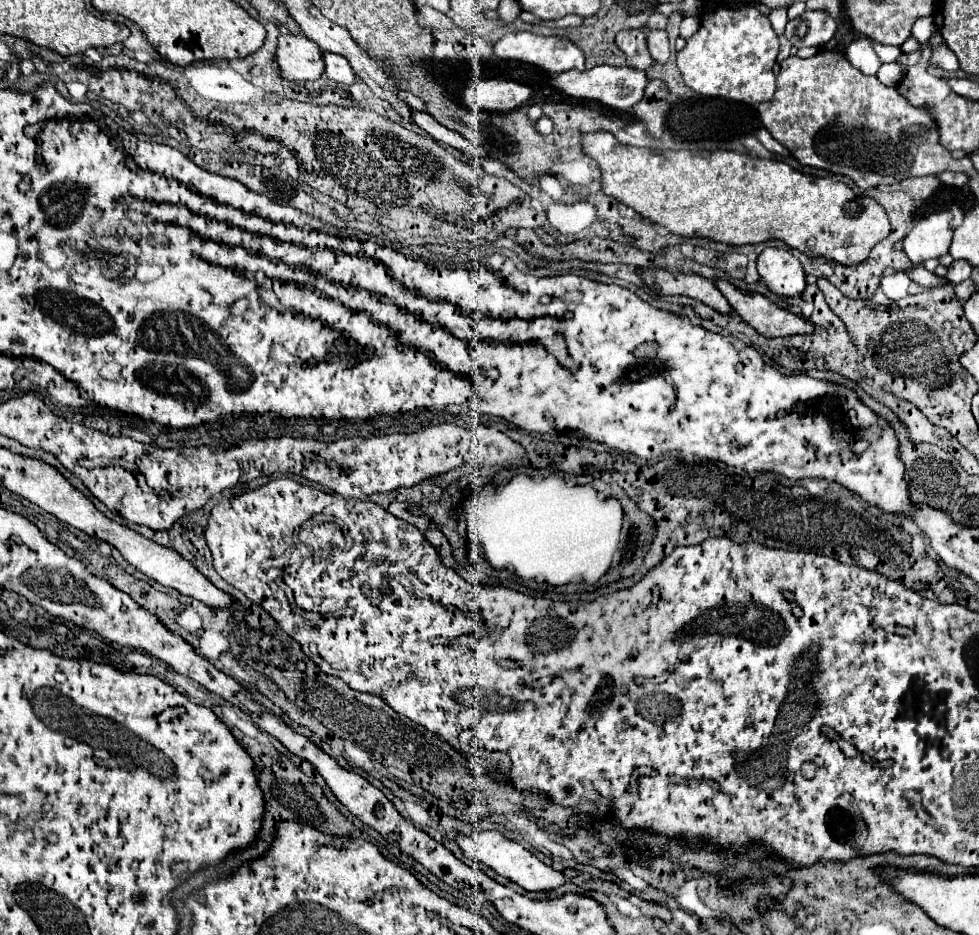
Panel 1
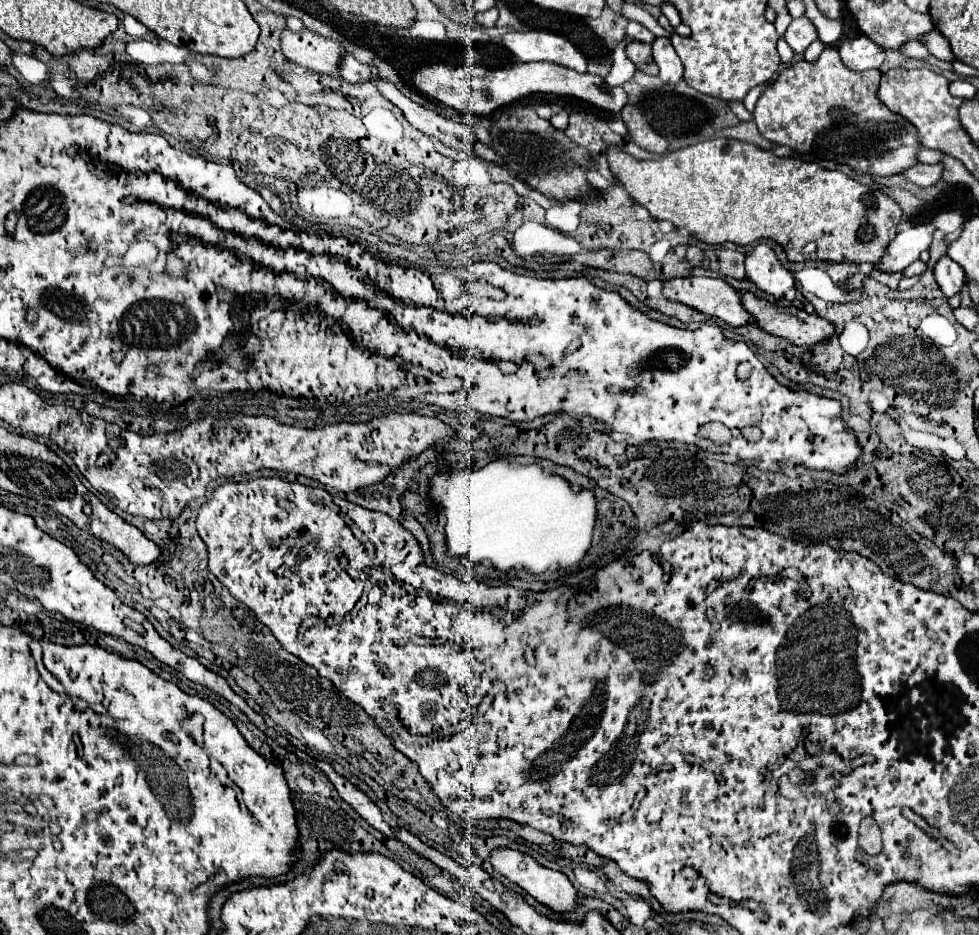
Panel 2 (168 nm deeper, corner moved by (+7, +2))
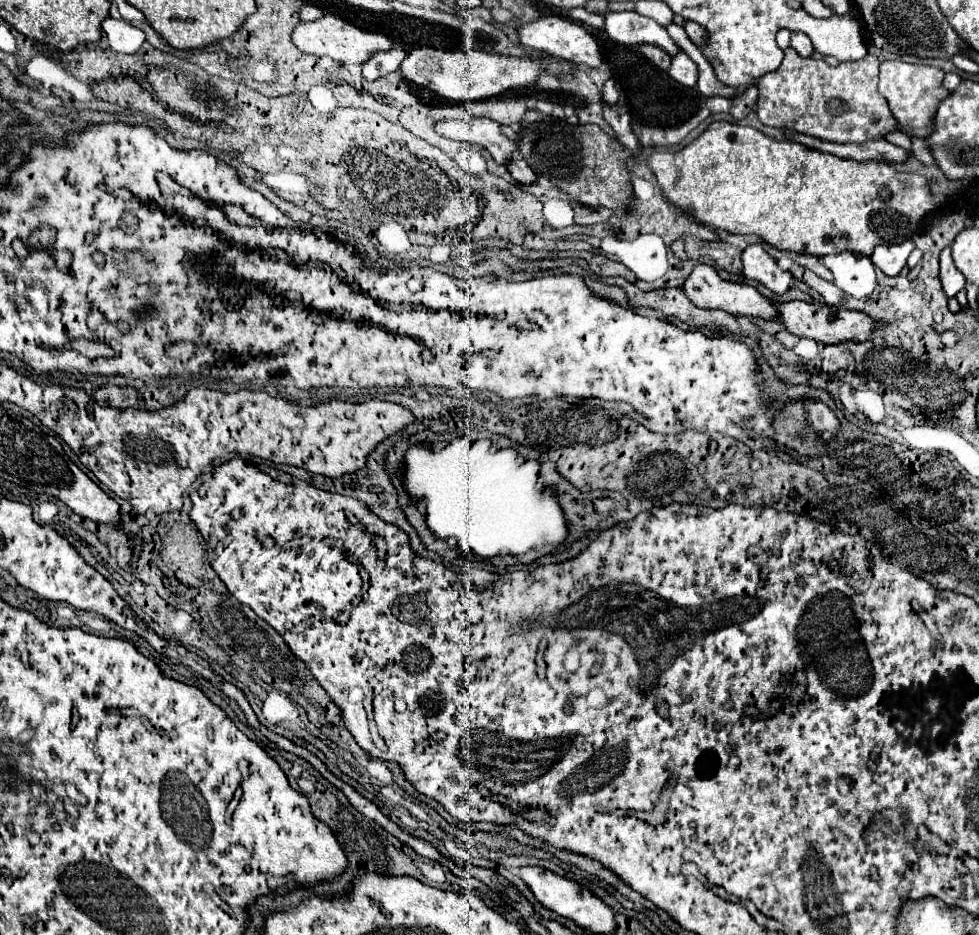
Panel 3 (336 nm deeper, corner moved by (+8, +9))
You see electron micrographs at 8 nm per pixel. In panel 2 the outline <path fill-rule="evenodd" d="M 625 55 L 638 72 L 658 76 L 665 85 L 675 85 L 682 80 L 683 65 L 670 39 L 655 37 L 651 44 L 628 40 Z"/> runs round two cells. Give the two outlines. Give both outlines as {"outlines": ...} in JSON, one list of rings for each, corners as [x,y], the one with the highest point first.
{"outlines":[[[[655,37],[651,44],[653,60],[657,64],[659,72],[658,78],[665,85],[675,85],[682,80],[683,65],[676,50],[672,47],[670,39],[664,37]]],[[[628,40],[625,45],[625,55],[638,72],[658,76],[658,66],[653,60],[651,45],[643,42]]]]}

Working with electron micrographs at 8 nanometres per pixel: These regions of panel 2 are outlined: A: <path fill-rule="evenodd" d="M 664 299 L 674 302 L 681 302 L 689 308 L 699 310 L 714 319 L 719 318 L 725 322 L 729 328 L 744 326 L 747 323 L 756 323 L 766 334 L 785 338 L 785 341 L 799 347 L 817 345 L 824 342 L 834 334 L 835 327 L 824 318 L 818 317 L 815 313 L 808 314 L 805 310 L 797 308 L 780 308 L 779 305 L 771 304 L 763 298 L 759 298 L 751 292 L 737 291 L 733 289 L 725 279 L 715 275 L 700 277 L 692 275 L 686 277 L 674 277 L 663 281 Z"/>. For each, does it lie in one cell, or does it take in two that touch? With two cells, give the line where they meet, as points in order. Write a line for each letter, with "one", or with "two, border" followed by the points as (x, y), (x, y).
A: two, border (738, 291), (739, 301), (752, 321)

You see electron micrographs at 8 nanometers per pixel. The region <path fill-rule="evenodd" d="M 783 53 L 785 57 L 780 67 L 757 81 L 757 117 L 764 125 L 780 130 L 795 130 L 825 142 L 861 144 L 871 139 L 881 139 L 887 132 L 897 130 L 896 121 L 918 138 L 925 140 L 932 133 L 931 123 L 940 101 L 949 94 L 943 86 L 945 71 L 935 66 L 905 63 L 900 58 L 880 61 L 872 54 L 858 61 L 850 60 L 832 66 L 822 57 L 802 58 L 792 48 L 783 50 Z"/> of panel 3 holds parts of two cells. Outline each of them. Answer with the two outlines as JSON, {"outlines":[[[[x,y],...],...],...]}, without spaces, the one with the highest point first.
{"outlines":[[[[792,48],[783,50],[784,60],[776,71],[757,81],[757,117],[764,125],[795,130],[832,143],[865,143],[881,139],[889,131],[897,130],[897,119],[885,97],[878,92],[881,61],[872,54],[858,61],[850,60],[832,66],[824,59],[802,58]]],[[[900,58],[883,60],[879,65],[878,92],[886,98],[894,118],[918,138],[925,140],[932,133],[933,117],[949,91],[943,86],[945,71],[925,64],[905,63]]]]}

